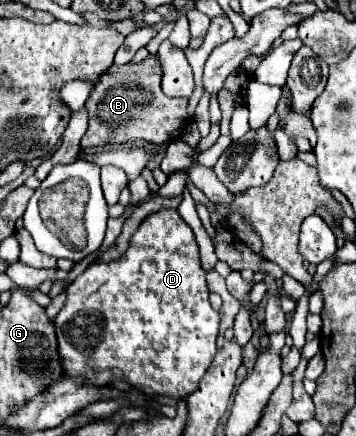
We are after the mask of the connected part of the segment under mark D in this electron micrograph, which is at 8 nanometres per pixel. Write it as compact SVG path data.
M151 213L145 217L123 257L87 267L65 293L65 305L55 317L65 375L87 375L95 385L111 385L113 379L123 379L145 391L145 395L187 397L195 391L217 353L215 341L221 331L221 315L209 305L209 289L195 235L181 219L175 219L175 213Z

